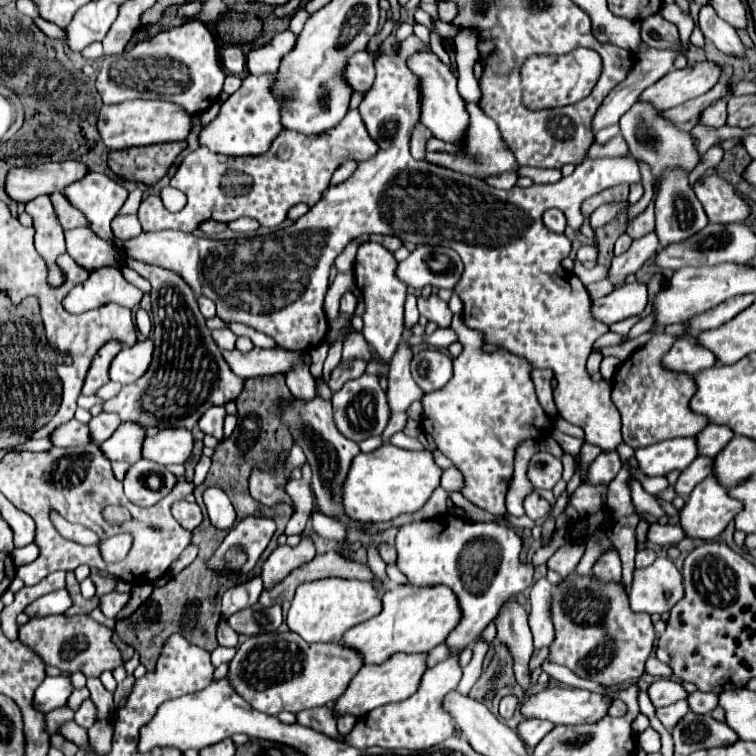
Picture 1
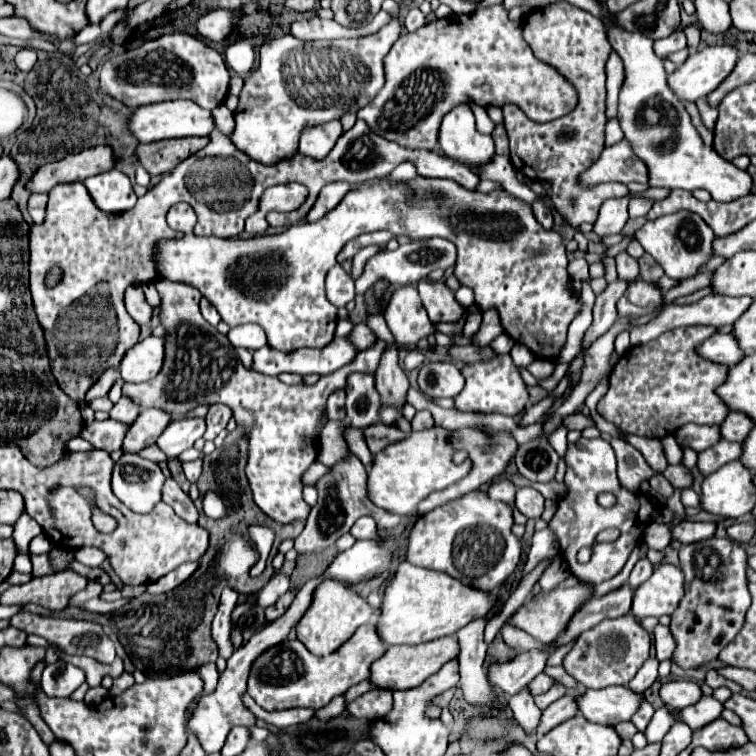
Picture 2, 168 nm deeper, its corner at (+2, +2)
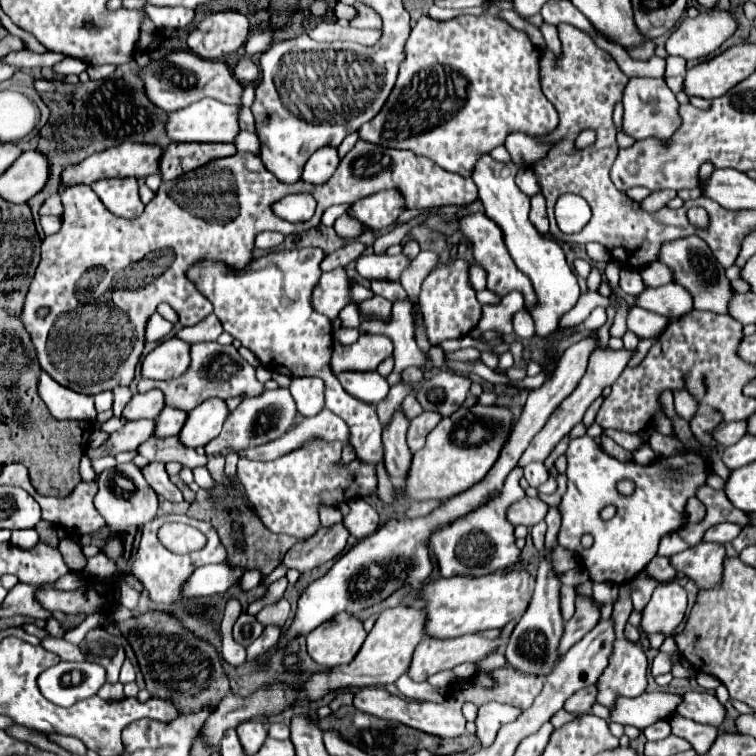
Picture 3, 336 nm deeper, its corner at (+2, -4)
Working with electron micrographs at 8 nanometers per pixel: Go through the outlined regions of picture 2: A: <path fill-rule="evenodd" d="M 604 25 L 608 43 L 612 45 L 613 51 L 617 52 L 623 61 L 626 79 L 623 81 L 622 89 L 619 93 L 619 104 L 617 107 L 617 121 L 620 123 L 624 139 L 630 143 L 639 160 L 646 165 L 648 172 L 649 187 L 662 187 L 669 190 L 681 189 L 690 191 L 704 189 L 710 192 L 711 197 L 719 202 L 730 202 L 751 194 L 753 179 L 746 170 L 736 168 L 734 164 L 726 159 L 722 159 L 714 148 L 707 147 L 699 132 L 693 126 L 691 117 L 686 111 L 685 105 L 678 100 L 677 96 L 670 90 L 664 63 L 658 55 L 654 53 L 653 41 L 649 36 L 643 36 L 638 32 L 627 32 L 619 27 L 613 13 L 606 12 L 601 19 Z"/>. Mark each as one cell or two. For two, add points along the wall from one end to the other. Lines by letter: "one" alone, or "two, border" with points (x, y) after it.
A: one

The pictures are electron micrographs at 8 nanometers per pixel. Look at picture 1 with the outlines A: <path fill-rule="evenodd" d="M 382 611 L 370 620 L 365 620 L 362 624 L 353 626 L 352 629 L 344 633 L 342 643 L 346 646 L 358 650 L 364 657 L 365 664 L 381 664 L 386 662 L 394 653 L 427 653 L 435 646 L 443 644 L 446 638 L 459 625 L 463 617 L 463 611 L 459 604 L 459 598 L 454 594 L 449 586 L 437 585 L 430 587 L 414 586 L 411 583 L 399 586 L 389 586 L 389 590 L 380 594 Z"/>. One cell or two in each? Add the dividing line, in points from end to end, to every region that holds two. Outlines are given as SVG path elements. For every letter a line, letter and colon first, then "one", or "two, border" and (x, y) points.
A: one

